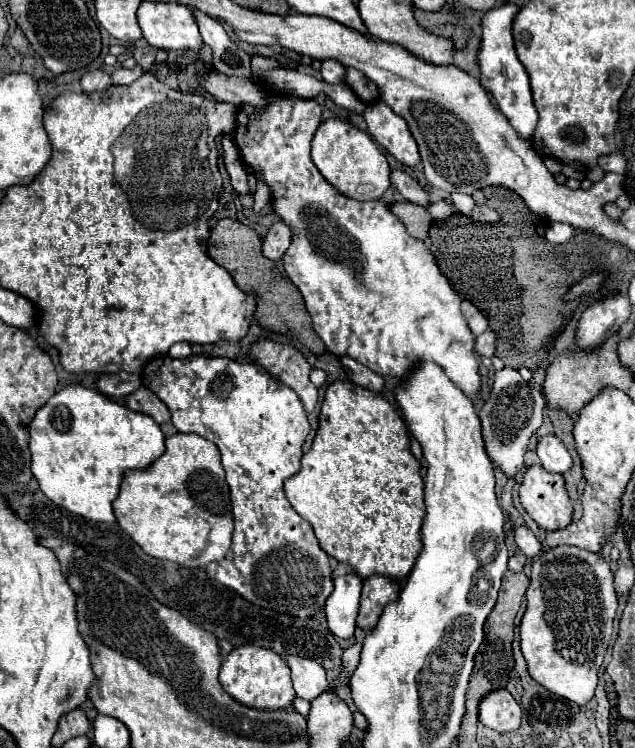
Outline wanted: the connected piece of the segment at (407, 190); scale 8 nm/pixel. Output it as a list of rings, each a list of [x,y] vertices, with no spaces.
[[[392,170],[392,186],[396,186],[398,192],[400,192],[408,202],[414,202],[414,204],[420,204],[420,206],[428,208],[428,204],[430,204],[428,192],[426,192],[414,178],[410,178],[406,172],[402,172],[402,170]]]

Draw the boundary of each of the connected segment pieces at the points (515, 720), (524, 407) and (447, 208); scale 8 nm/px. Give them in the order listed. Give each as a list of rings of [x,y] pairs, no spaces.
[[[508,690],[490,692],[480,702],[480,722],[496,732],[514,732],[520,728],[520,706]]]
[[[504,368],[494,374],[492,396],[480,408],[482,420],[482,434],[486,442],[486,452],[496,462],[506,476],[514,478],[524,468],[524,452],[528,446],[530,436],[540,428],[542,414],[544,414],[544,396],[540,388],[524,382],[516,368]]]
[[[444,200],[430,204],[428,210],[430,210],[430,216],[432,216],[434,220],[444,220],[444,218],[448,218],[448,216],[452,214],[452,206],[450,206],[448,202],[444,202]]]

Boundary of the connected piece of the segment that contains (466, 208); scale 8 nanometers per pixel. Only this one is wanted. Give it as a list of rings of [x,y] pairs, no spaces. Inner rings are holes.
[[[454,192],[454,194],[452,194],[452,200],[454,200],[454,204],[458,206],[458,210],[460,210],[462,214],[468,214],[468,212],[474,208],[474,200],[472,200],[472,196]]]

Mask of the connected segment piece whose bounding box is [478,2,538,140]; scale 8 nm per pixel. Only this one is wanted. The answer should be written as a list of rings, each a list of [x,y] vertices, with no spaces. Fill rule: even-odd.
[[[506,2],[498,8],[488,10],[482,16],[482,44],[480,44],[478,64],[480,64],[480,82],[482,82],[482,86],[492,92],[500,112],[508,118],[512,128],[518,132],[518,136],[522,140],[530,140],[534,130],[536,130],[538,114],[536,114],[536,108],[534,108],[534,102],[532,102],[528,74],[526,74],[524,66],[520,64],[520,60],[516,56],[514,40],[512,40],[512,22],[514,22],[518,10],[520,10],[518,4]]]

